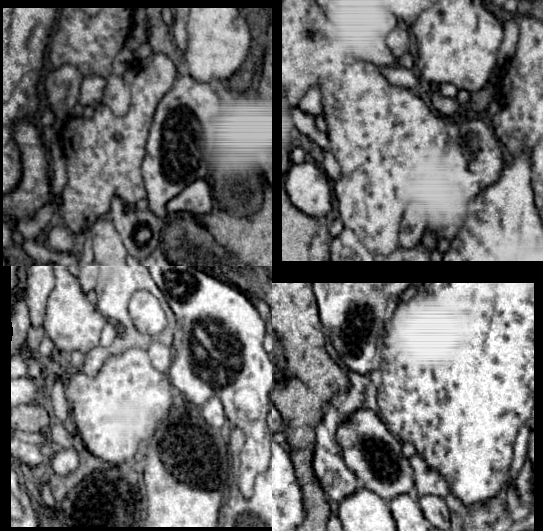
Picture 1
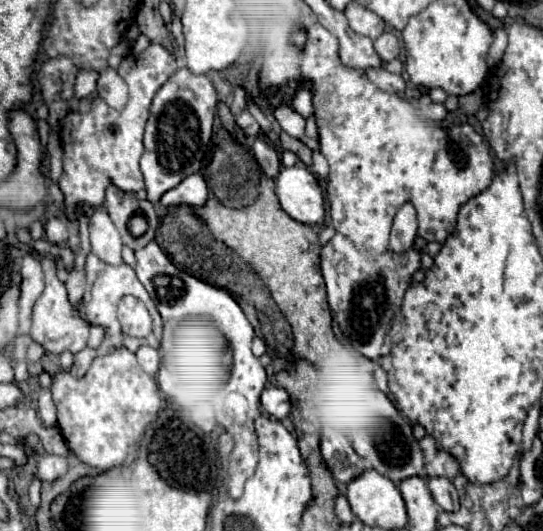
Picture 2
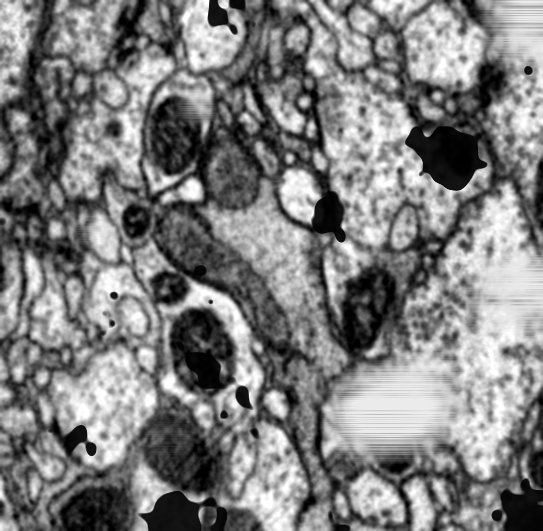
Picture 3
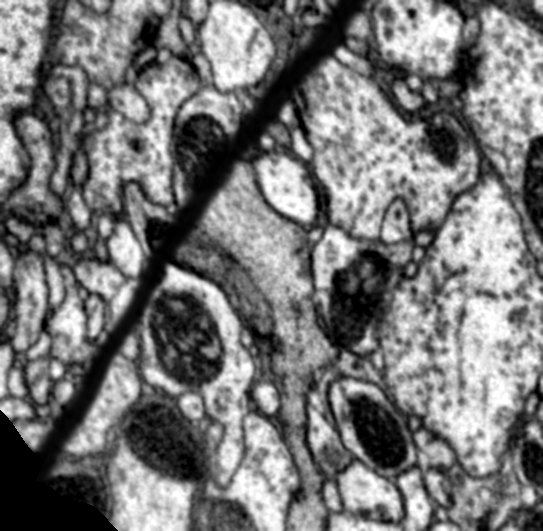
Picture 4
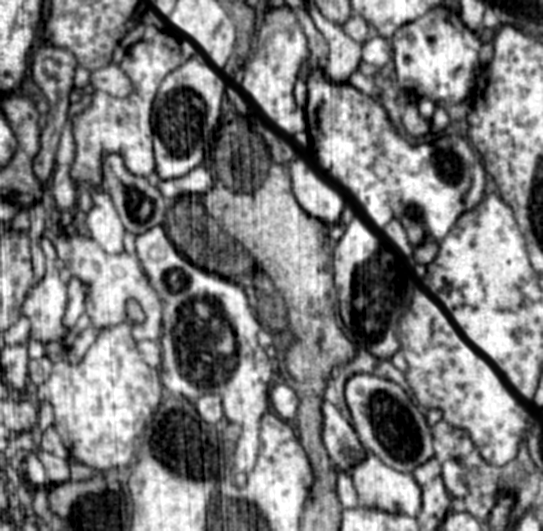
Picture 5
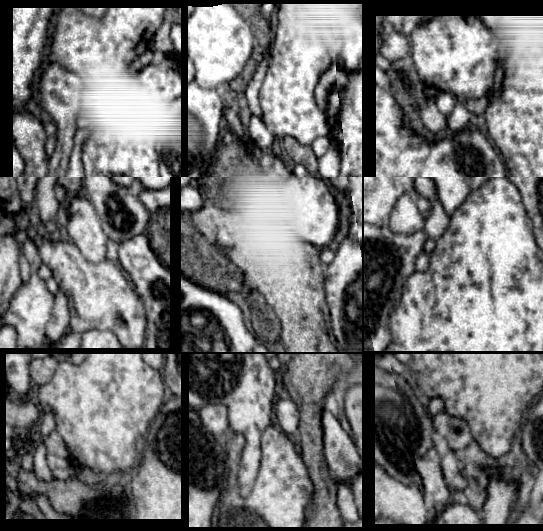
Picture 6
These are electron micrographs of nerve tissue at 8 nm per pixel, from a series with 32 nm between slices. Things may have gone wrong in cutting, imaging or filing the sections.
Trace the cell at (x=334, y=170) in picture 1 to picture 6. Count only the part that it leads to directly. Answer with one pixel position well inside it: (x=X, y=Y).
(x=330, y=163)

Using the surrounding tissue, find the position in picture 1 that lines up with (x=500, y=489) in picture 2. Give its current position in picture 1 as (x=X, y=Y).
(x=491, y=506)

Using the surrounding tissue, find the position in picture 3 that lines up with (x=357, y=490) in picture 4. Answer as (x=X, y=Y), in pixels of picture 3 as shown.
(x=364, y=495)

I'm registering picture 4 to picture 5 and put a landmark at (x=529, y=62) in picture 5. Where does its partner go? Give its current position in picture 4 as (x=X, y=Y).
(x=515, y=41)

